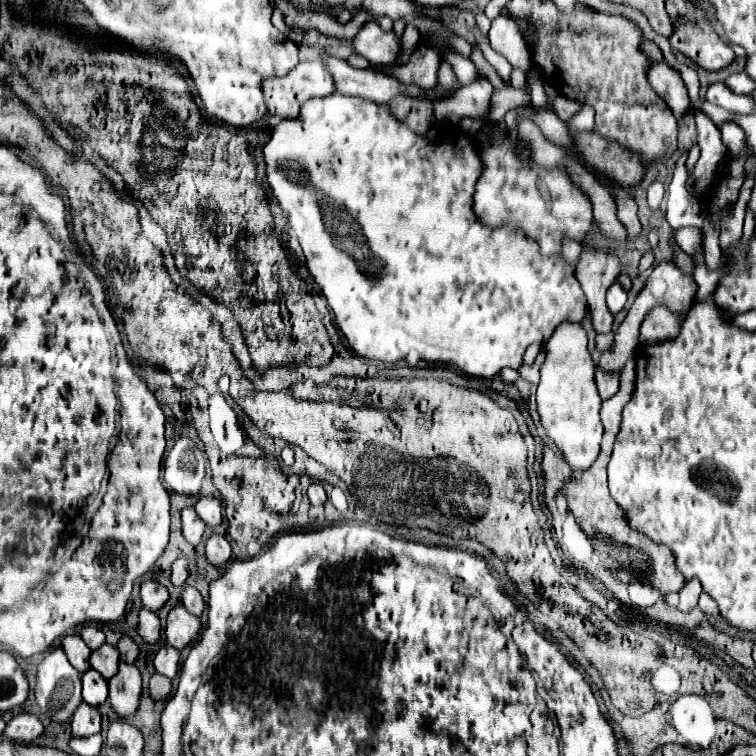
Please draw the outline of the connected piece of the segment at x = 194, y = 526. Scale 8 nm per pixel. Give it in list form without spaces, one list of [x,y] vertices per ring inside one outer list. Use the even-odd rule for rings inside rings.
[[[192,506],[182,510],[182,534],[190,544],[194,544],[194,546],[200,544],[204,528],[206,528],[206,524],[200,520],[200,516],[194,512]]]

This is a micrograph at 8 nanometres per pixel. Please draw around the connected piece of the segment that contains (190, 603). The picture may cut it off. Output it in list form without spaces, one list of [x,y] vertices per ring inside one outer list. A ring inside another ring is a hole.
[[[184,586],[184,592],[182,592],[182,604],[186,610],[190,610],[194,616],[200,616],[202,610],[204,610],[204,600],[200,596],[200,592],[192,586]]]

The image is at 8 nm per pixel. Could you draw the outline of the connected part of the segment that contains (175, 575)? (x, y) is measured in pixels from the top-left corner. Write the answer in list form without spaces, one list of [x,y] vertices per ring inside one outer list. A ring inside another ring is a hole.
[[[178,558],[172,564],[172,584],[174,586],[184,586],[186,578],[188,578],[188,562],[184,558]]]

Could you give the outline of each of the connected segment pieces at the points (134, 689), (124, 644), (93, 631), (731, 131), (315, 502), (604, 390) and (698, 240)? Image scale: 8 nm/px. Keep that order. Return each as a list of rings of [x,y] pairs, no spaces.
[[[120,662],[116,676],[108,680],[108,700],[120,716],[130,716],[138,710],[142,696],[142,676],[134,664]]]
[[[122,638],[122,640],[118,642],[118,650],[120,650],[120,656],[126,656],[128,660],[138,656],[138,646],[132,644],[130,638]]]
[[[84,626],[82,632],[80,632],[82,640],[86,642],[86,646],[90,646],[90,650],[96,650],[104,644],[104,632],[98,628],[98,626]]]
[[[724,122],[724,124],[720,124],[720,132],[722,132],[724,144],[728,146],[730,158],[734,160],[744,150],[744,146],[746,146],[744,130],[738,124],[734,124],[734,122]]]
[[[314,482],[310,488],[308,488],[308,498],[310,498],[310,504],[312,506],[322,506],[326,502],[326,492],[322,488],[322,484]]]
[[[596,370],[596,386],[601,399],[606,400],[618,392],[620,382],[616,374],[602,374],[600,370]]]
[[[682,228],[680,234],[674,236],[676,244],[686,252],[686,254],[692,254],[698,250],[698,244],[702,244],[702,230],[696,230],[696,228]]]

